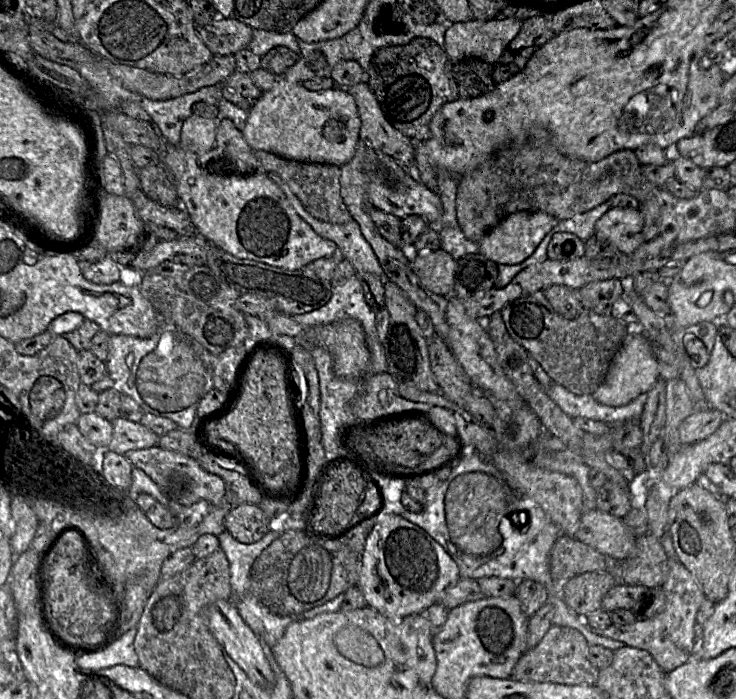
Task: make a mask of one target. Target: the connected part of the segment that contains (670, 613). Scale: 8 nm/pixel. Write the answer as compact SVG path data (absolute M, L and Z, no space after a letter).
M668 559L668 574L661 589L665 595L665 606L653 618L630 625L612 624L605 629L592 630L600 636L649 652L661 669L669 673L686 663L694 651L696 615L706 597L696 579L680 560Z

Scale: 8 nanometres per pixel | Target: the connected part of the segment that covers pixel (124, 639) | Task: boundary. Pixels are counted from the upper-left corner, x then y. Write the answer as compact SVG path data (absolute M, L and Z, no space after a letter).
M136 627L128 630L107 649L97 654L76 657L76 663L83 669L100 669L114 665L139 667L138 656L134 649L136 630Z

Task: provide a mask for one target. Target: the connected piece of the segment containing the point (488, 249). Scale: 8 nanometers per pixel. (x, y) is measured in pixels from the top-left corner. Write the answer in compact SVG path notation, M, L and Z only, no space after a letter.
M521 211L510 214L481 238L478 242L479 252L497 265L521 263L535 251L558 222L558 219L545 212Z

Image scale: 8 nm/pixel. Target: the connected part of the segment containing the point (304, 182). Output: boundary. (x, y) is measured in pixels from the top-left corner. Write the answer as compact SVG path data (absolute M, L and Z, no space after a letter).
M255 150L254 154L262 169L278 174L304 208L315 218L333 224L345 224L352 219L341 196L340 167L331 164L288 160L264 150Z

